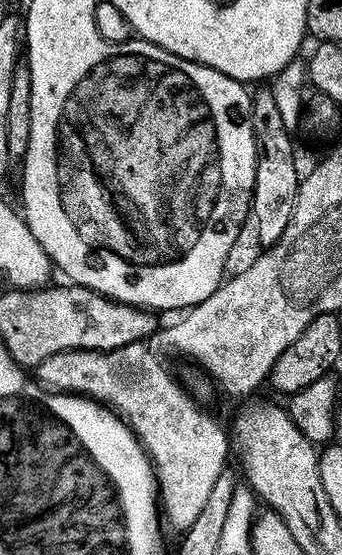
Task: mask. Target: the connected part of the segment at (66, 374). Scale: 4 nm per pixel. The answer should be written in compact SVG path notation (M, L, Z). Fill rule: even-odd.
M135 341L105 353L93 349L58 351L58 355L50 355L50 359L42 359L42 363L34 366L34 377L45 389L90 397L108 406L127 421L156 471L158 501L162 506L163 520L167 524L169 521L177 531L183 531L202 512L202 506L214 487L214 479L218 479L218 475L226 468L227 461L224 460L228 457L228 449L230 453L230 437L225 426L223 429L206 410L196 406L199 405L197 398L177 378L176 381L172 378L171 371L160 362L159 355L150 346L143 341Z

